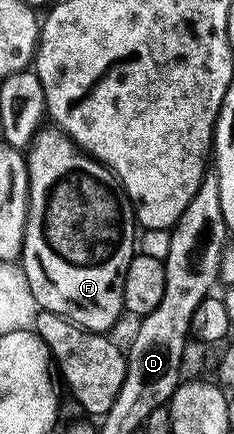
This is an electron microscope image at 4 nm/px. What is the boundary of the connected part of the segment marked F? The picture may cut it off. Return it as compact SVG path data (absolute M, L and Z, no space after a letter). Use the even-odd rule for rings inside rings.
M45 126L34 136L32 144L27 149L27 163L29 165L29 194L35 194L35 208L29 208L27 214L25 241L21 247L19 263L21 269L27 274L27 282L31 282L31 294L35 294L38 309L59 314L89 332L108 333L123 313L125 275L128 272L129 263L135 255L135 240L125 240L113 252L95 252L95 258L93 258L93 250L91 250L91 256L79 254L79 256L73 258L75 262L71 262L71 264L63 262L59 258L53 258L53 252L43 250L43 244L39 248L39 226L37 226L39 222L37 220L39 220L39 210L43 208L43 198L45 198L43 194L45 194L47 186L53 182L53 178L57 178L59 174L63 174L71 168L85 166L85 170L95 170L93 168L93 157L82 152L60 128Z

